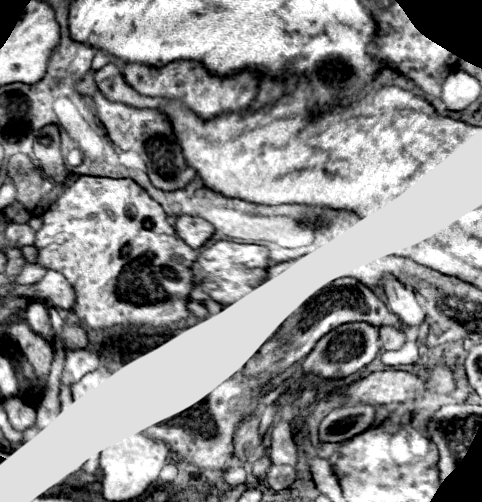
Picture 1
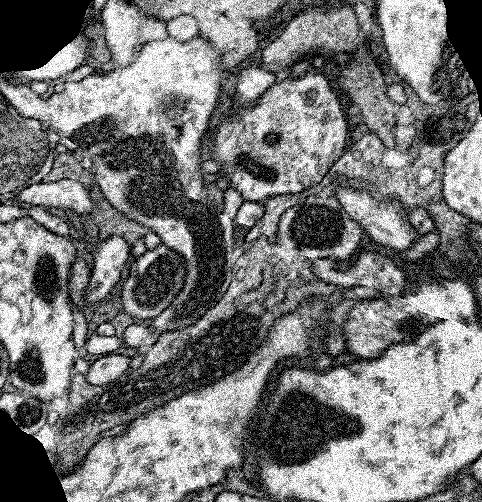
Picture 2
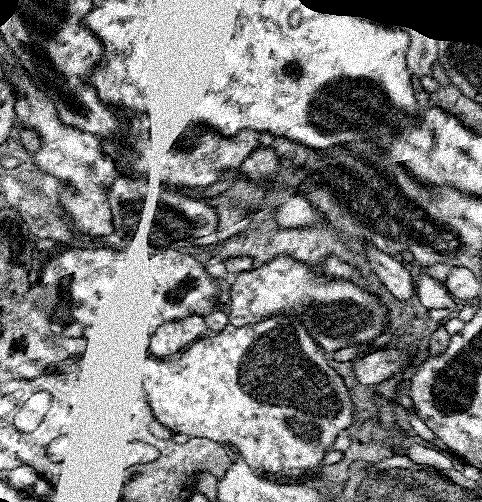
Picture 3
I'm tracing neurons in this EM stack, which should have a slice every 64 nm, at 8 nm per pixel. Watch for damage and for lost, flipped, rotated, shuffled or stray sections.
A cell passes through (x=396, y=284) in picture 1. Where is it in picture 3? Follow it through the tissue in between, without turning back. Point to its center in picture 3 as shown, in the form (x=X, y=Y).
(x=464, y=285)

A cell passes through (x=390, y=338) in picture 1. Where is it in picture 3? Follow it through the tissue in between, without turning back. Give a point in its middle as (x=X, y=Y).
(x=395, y=276)

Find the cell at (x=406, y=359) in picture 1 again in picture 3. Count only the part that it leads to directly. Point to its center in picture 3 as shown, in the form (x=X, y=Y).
(x=431, y=294)

